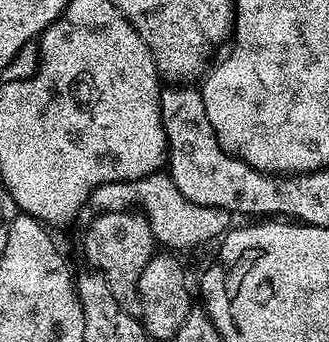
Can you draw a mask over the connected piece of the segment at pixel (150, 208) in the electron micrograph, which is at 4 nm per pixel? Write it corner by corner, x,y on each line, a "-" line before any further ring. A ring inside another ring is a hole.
160,171
150,174
149,177
140,177
137,181
108,181
105,185
97,185
92,191
90,205
96,211
139,210
152,224
153,238
157,242
166,241
173,245
170,246
173,250
184,249
187,245
196,245
202,241
215,242
229,228
229,214
225,210
213,205
199,205
186,199
186,195
178,191
171,176

